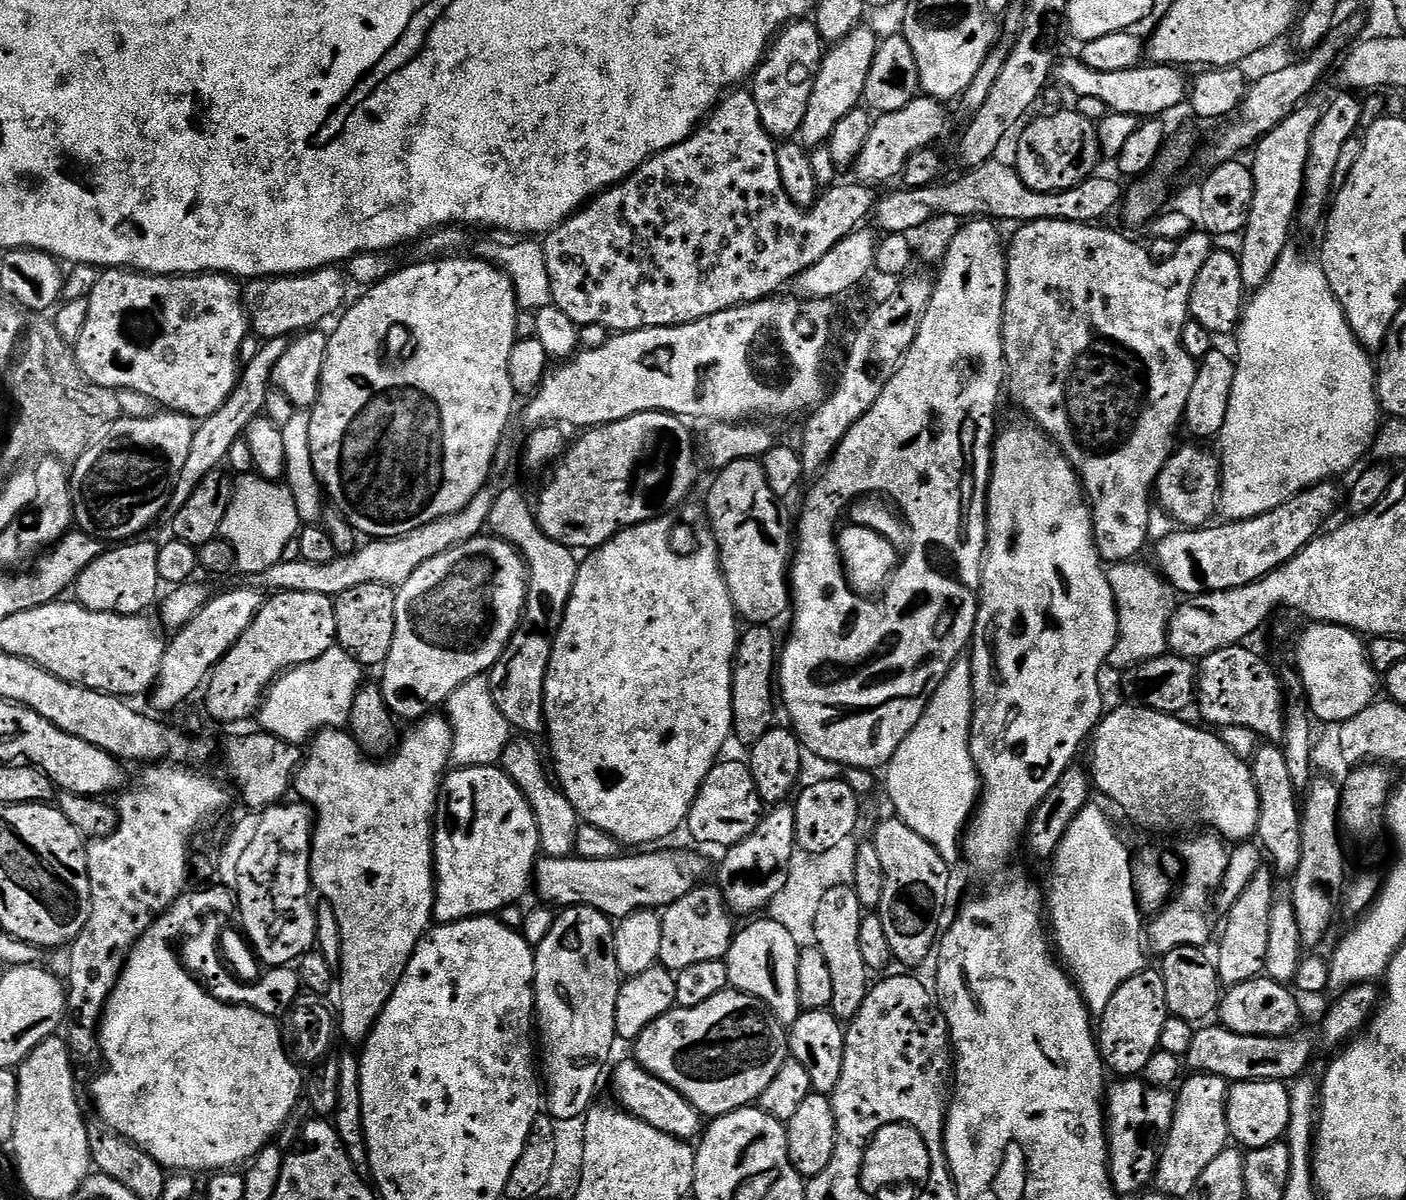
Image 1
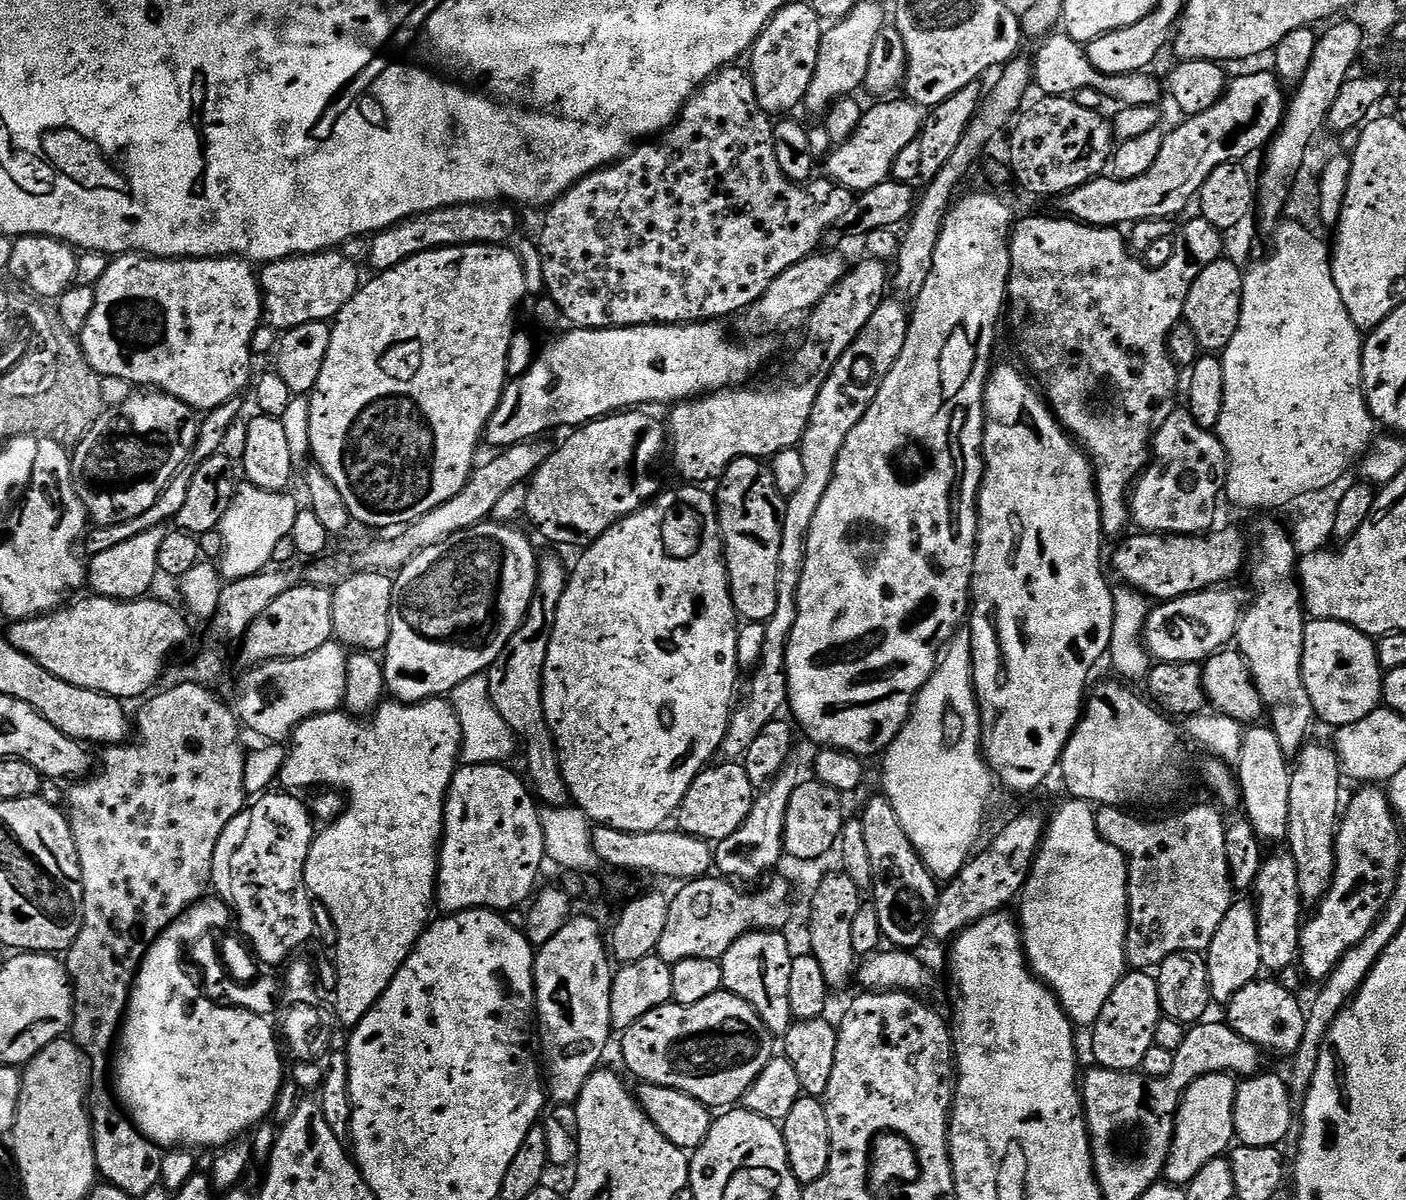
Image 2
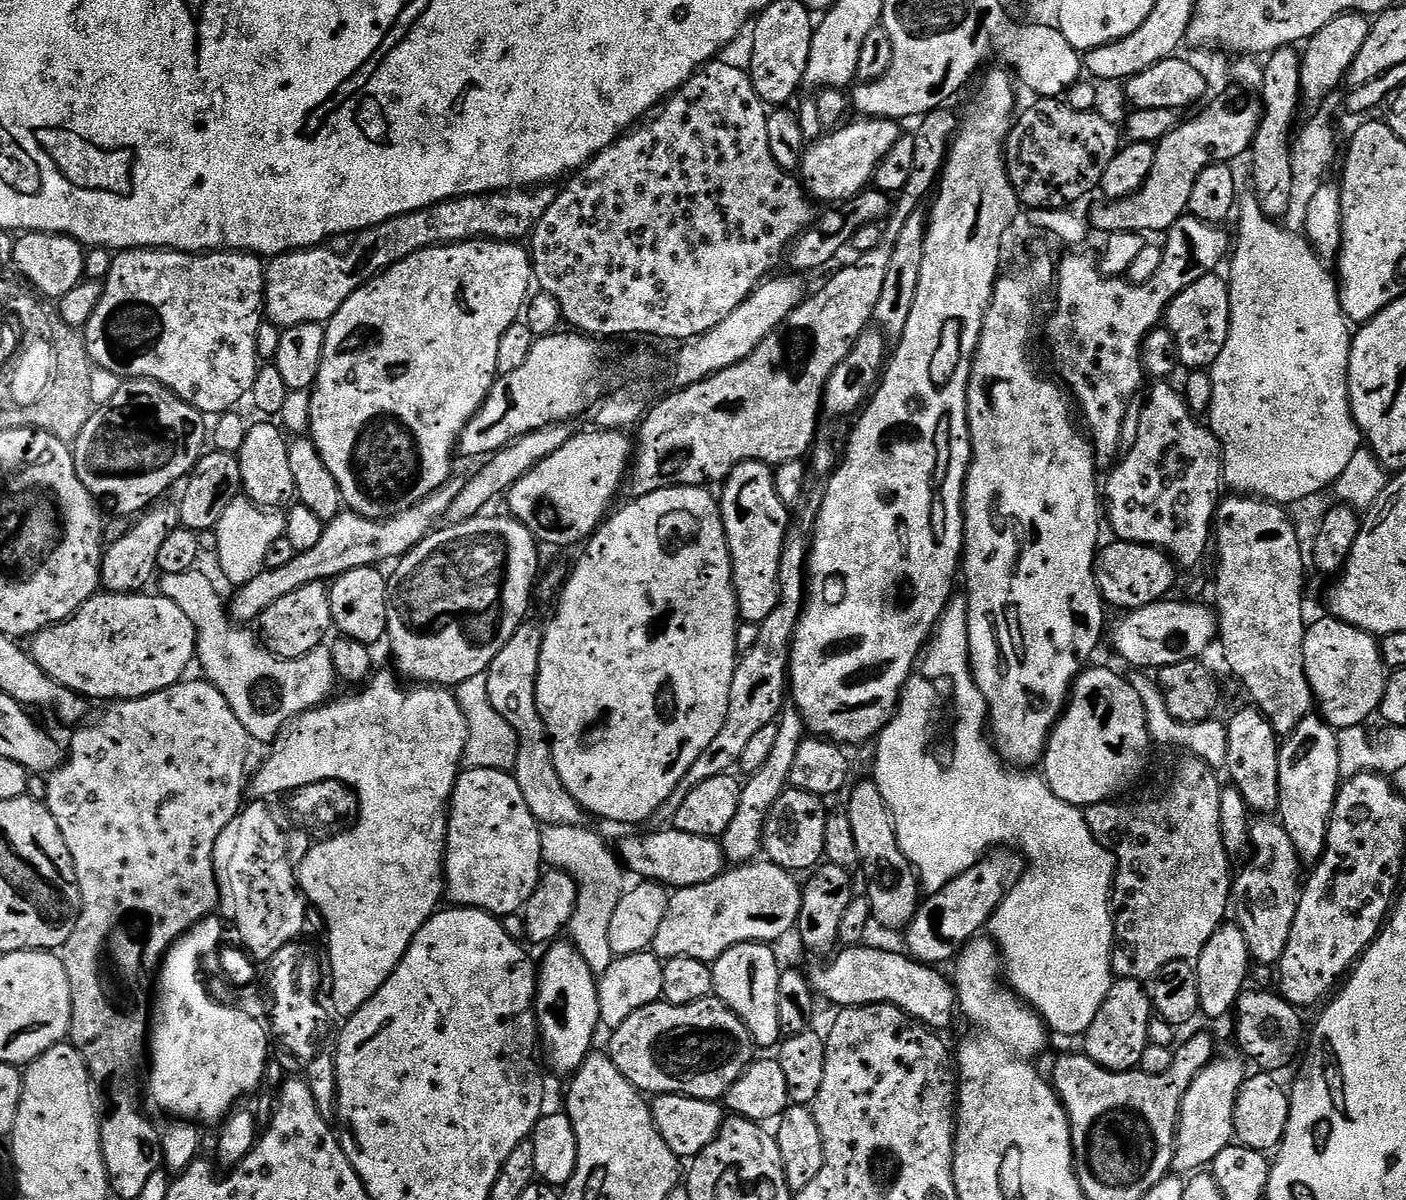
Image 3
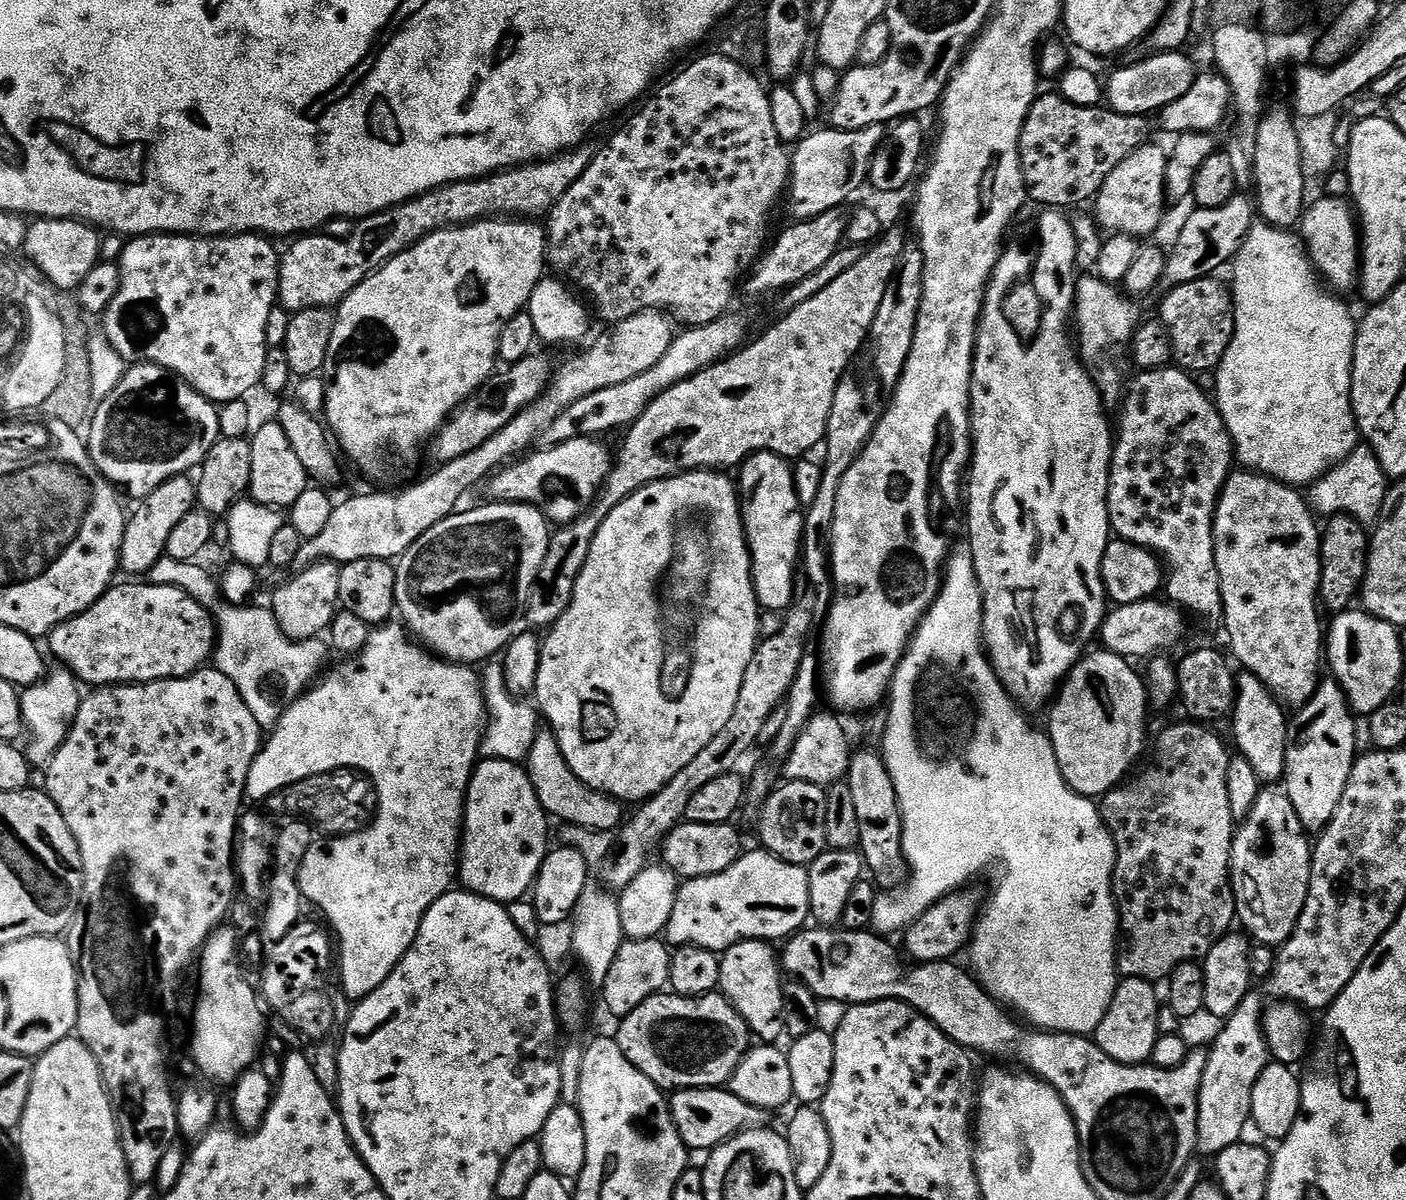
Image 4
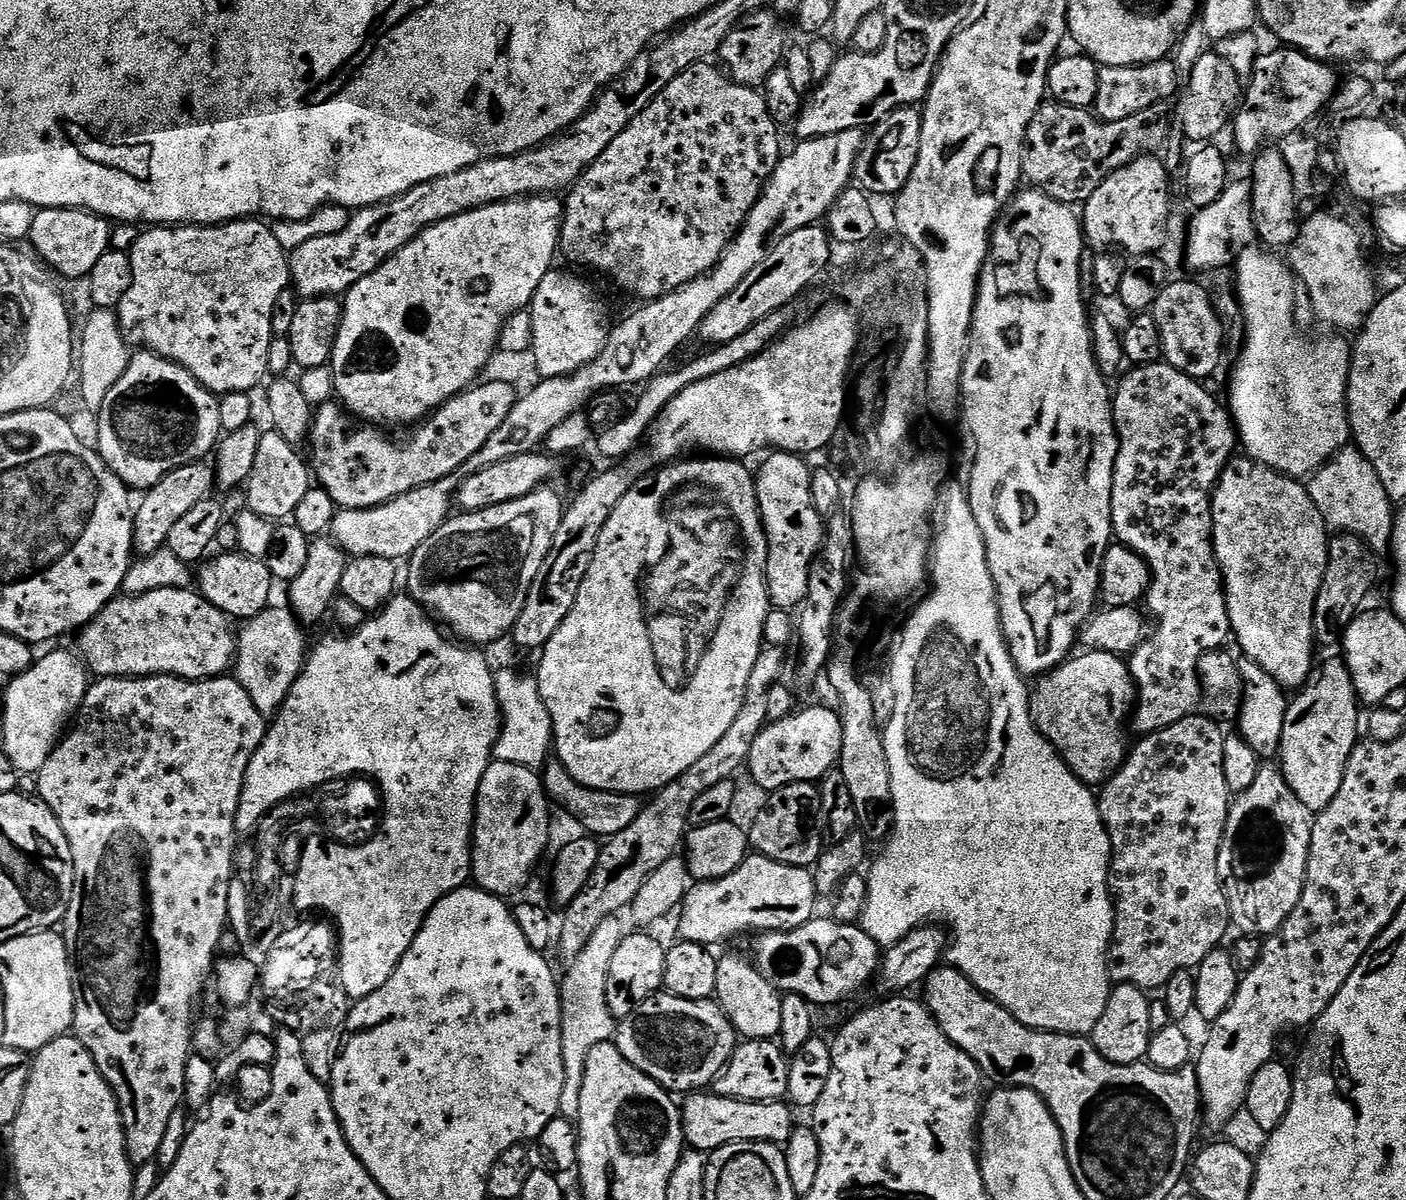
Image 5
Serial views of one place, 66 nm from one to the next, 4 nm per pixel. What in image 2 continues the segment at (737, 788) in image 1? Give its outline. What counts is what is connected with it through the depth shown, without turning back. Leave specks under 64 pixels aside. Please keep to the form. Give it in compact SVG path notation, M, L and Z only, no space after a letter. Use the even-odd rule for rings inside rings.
M740 762L738 764L718 764L706 768L696 777L686 794L686 798L680 803L678 813L678 821L680 820L680 824L678 824L679 831L685 832L688 836L697 836L700 840L709 842L719 842L730 838L747 821L754 803L754 795L752 796L754 785L747 776L745 765Z

